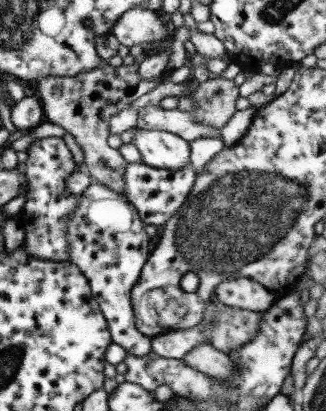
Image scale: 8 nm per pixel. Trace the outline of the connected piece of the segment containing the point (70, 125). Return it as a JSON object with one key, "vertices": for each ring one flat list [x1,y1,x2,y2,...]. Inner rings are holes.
{"vertices":[[102,60,98,66,80,72,74,77,48,74,48,76,36,78,36,87,29,92,40,101,44,117,48,119,48,122,63,127,67,133,72,135,82,151,88,175,92,177,93,181,104,185,113,193,124,195,124,169,128,162,124,161,118,150,106,144,109,117,129,106,132,101,144,93,148,93,158,83,165,80,182,83,190,75,188,62,176,69,164,69,154,80,146,80,138,75,138,64,134,62,131,65,122,64,112,67,108,64,108,60]]}

